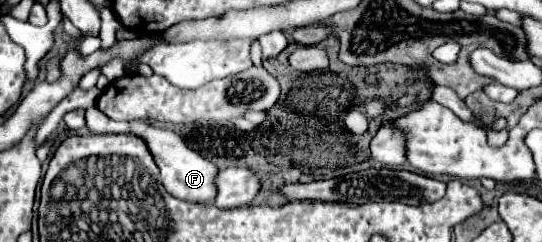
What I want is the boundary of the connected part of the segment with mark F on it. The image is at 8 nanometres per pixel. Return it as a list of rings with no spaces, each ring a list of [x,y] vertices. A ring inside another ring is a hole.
[[[87,108],[87,128],[95,134],[107,134],[107,132],[131,132],[131,134],[139,134],[143,136],[143,140],[147,142],[159,170],[161,170],[161,182],[163,186],[169,190],[171,196],[181,198],[181,200],[189,200],[189,202],[209,202],[217,196],[215,190],[215,176],[219,174],[219,168],[215,164],[211,164],[207,158],[203,158],[199,152],[195,152],[193,148],[189,148],[185,144],[185,140],[167,128],[155,128],[147,122],[141,120],[131,120],[131,122],[115,122],[109,116],[105,116],[99,108]]]

